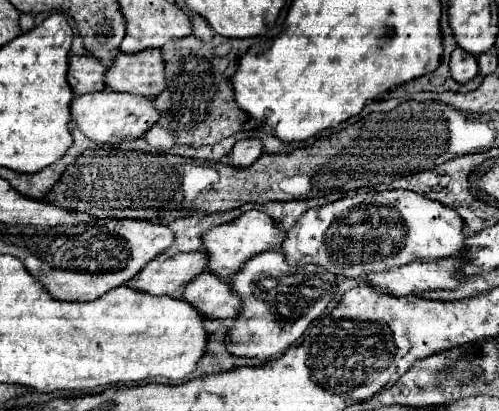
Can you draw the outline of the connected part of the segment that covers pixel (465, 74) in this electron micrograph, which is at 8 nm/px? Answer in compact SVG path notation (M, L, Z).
M456 47L450 59L450 75L458 83L466 83L478 75L478 59L464 49Z

